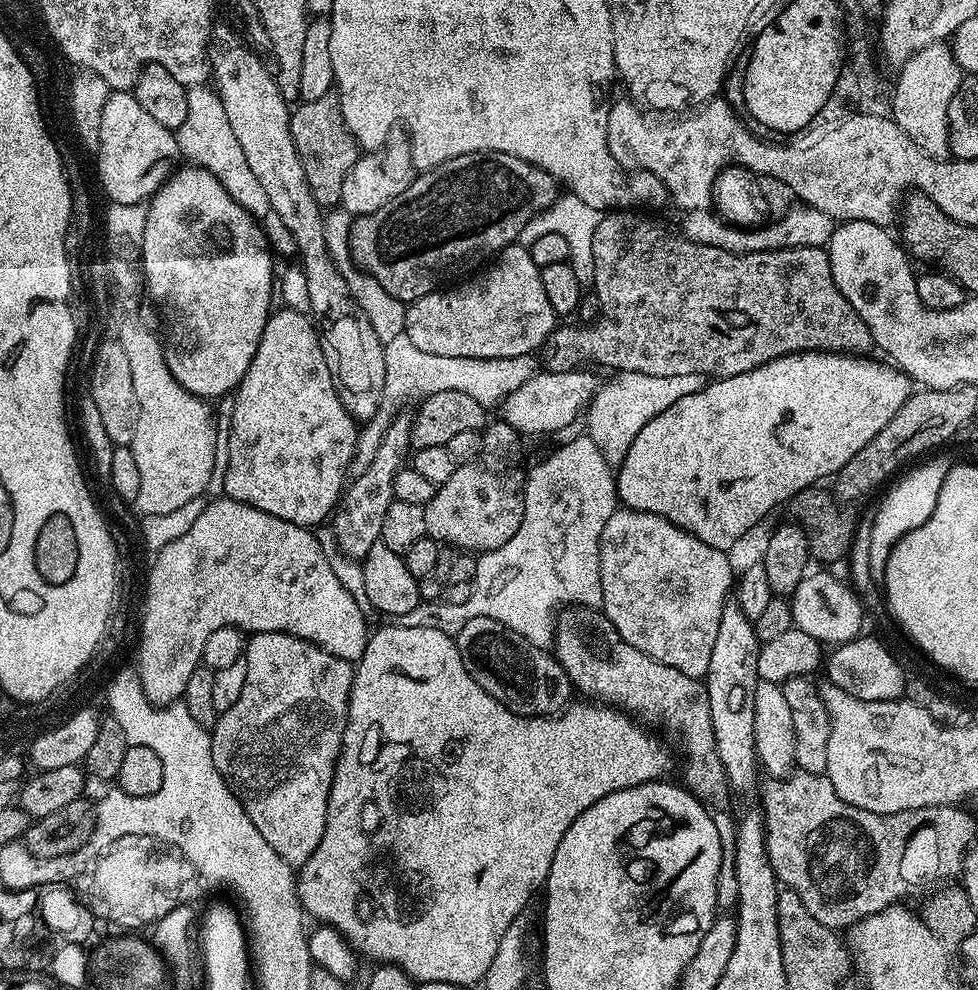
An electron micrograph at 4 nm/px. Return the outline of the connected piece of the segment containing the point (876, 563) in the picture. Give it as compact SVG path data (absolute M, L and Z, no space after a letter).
M930 456L924 461L917 463L914 470L910 471L902 480L897 479L894 488L877 505L877 514L872 524L872 533L870 537L870 575L876 584L883 585L886 562L889 560L889 554L896 541L916 529L923 522L930 518L934 512L934 506L937 505L938 491L940 491L942 482L945 481L946 474L952 469L953 459L946 456Z

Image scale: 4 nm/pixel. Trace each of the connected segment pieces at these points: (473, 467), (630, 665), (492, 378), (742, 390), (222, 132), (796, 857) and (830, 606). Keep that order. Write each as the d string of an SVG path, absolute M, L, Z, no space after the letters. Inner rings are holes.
M491 424L483 429L482 450L478 450L478 458L457 464L454 474L437 487L430 502L415 504L393 499L380 531L380 540L390 550L402 554L414 546L414 542L430 538L444 546L453 544L460 548L456 550L468 554L483 554L498 546L506 546L506 542L518 534L524 513L526 479L524 452L520 449L522 436L509 424Z
M576 606L571 609L572 616L561 615L556 622L556 635L554 637L554 655L556 660L566 670L568 679L572 681L572 687L577 693L585 692L585 697L602 704L611 704L613 708L619 708L621 712L627 712L629 716L645 725L664 724L664 728L676 739L675 751L678 753L678 768L684 771L683 787L687 788L697 800L705 805L720 804L730 793L730 785L722 758L718 758L718 750L714 742L714 726L710 718L710 702L708 701L708 689L700 680L690 678L682 674L682 670L674 670L674 666L666 666L630 646L608 621L603 611L587 606Z
M408 335L390 338L390 342L384 344L384 357L386 358L386 382L382 390L382 402L378 410L373 414L372 419L367 421L356 433L356 449L352 455L353 461L367 466L374 462L374 454L378 454L378 446L390 426L390 422L396 419L400 408L403 404L415 405L417 402L424 400L430 394L438 394L442 390L458 390L461 394L470 394L478 403L484 405L485 409L492 410L492 407L499 405L522 382L526 382L531 376L536 375L538 371L538 360L535 355L515 356L514 358L446 358L446 354L426 354L426 350L418 350L414 342L410 342Z
M791 352L782 358L774 358L754 370L746 370L746 374L734 374L733 376L721 376L705 383L703 388L699 388L694 394L686 394L686 398L678 398L670 410L662 410L642 430L638 430L638 438L626 450L626 458L618 465L616 477L616 495L619 503L626 508L633 508L639 512L649 512L658 514L666 518L674 526L694 534L706 546L732 550L732 547L755 526L759 520L764 520L779 504L787 505L796 499L796 496L802 490L819 485L820 480L835 477L837 472L882 430L898 414L898 410L908 401L909 396L914 391L913 381L908 379L908 375L893 366L891 363L883 362L879 364L876 360L868 360L864 354L849 354L846 352Z
M191 85L187 94L186 121L182 126L175 129L177 151L184 157L190 159L193 165L202 167L214 174L227 192L239 205L242 205L247 212L257 218L263 218L271 211L269 198L266 190L259 185L258 178L250 171L246 161L246 154L239 145L234 130L230 127L225 107L222 106L218 92L209 85Z
M793 771L783 778L772 778L767 781L769 784L764 788L764 813L765 834L764 841L768 847L770 866L774 870L777 881L783 887L794 890L798 898L802 898L802 906L822 922L822 926L833 930L847 930L853 924L866 918L870 914L878 914L882 910L899 905L907 896L920 896L922 890L918 886L908 885L908 880L900 878L900 812L898 814L874 814L870 810L862 810L858 806L850 806L850 802L842 802L834 790L834 786L828 781L827 775L819 776L809 772Z
M820 570L824 572L809 571L802 582L798 582L798 586L794 589L790 597L792 606L792 623L797 628L801 628L806 634L810 634L810 638L820 641L824 646L835 646L844 644L848 640L854 640L861 635L864 624L864 615L866 609L861 604L860 597L847 583L845 585L836 576L831 576L831 571Z

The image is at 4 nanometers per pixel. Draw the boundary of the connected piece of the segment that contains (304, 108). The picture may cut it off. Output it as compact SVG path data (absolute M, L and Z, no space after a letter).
M329 94L297 103L291 109L288 129L294 138L302 170L306 172L306 182L314 194L316 203L324 210L339 205L342 198L342 182L346 182L346 174L350 174L354 162L360 159L362 149L344 124L340 103L336 101L335 95Z

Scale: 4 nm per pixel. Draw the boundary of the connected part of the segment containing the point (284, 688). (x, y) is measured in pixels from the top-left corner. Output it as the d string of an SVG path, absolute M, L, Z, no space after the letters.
M257 632L249 635L242 659L246 662L246 683L242 686L242 694L238 702L230 706L230 710L217 715L216 724L210 730L214 766L222 774L228 789L240 800L240 805L243 806L250 822L258 826L258 834L262 834L262 838L266 838L266 842L274 846L274 854L278 854L278 858L285 860L292 869L299 870L310 858L310 854L318 850L318 842L322 842L322 834L326 830L328 795L332 789L332 779L336 773L336 758L340 755L340 743L348 721L348 692L352 689L354 668L343 656L335 656L302 638L281 632Z

